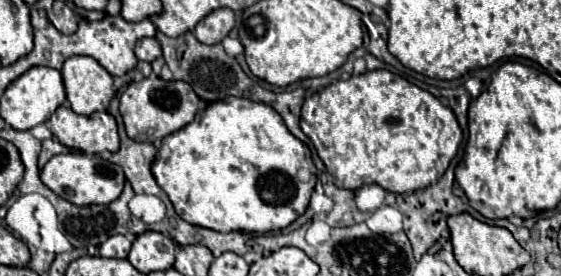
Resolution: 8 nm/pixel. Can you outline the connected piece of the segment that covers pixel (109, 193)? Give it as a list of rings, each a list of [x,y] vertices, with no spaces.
[[[66,153],[52,157],[46,167],[40,173],[42,181],[60,197],[74,205],[100,205],[100,203],[112,203],[122,195],[126,175],[120,165],[104,161],[98,155],[86,155],[86,153]]]

